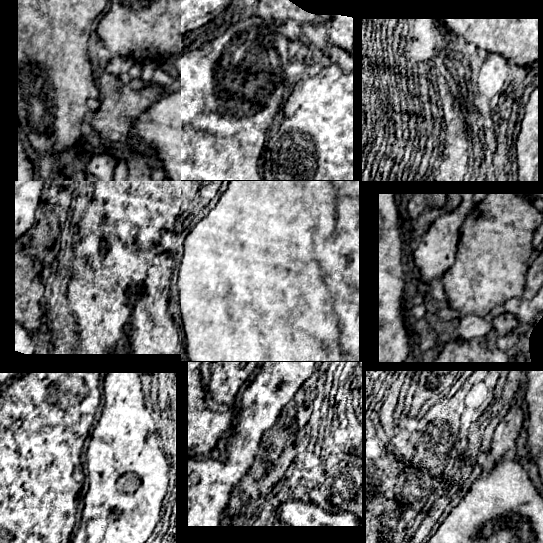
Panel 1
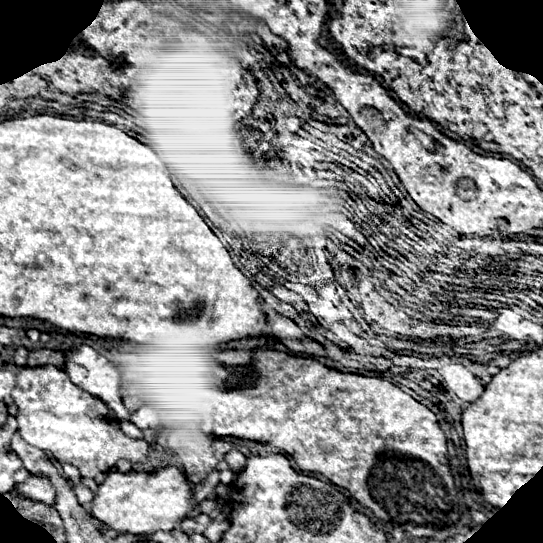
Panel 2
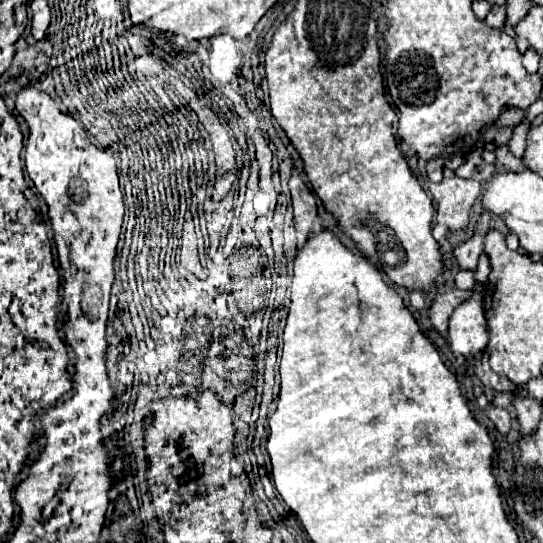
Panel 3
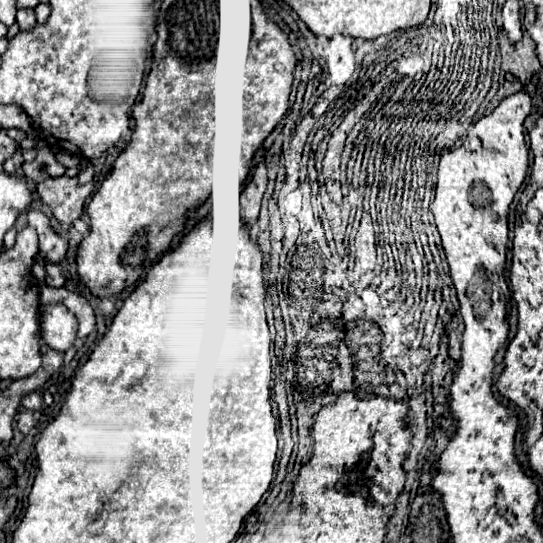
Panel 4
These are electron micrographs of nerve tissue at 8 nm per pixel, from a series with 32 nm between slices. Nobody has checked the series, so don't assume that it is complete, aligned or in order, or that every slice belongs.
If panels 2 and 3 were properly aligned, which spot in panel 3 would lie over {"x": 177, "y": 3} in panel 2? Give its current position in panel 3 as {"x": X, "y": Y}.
{"x": 141, "y": 525}

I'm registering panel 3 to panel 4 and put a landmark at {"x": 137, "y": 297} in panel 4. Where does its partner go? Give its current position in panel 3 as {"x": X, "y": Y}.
{"x": 391, "y": 297}

